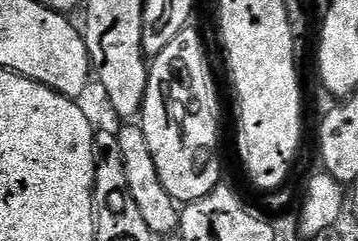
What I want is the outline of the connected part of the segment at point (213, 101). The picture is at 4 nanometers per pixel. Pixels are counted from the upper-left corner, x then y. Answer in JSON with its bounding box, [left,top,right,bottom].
[140,27,223,203]

